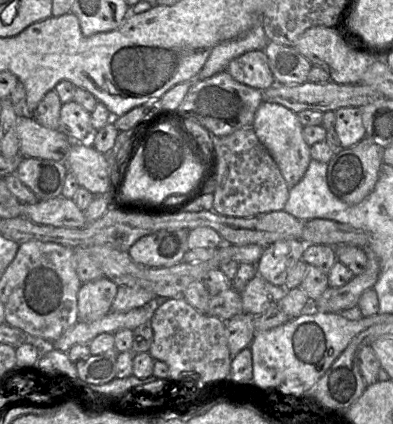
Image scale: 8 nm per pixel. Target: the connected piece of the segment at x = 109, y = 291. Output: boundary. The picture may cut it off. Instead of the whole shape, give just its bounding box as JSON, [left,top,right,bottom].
[77,276,118,322]

